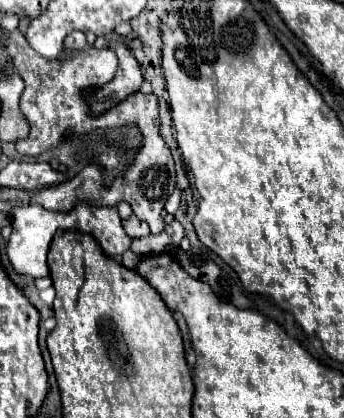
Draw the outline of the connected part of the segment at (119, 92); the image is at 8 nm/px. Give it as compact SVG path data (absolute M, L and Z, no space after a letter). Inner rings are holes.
M119 38L119 40L109 40L109 48L117 54L119 58L119 66L117 72L113 76L113 80L101 88L97 88L95 92L89 92L87 102L89 102L89 112L91 114L101 114L101 98L117 98L117 100L125 100L129 94L137 92L143 84L143 74L141 68L133 56L133 52L127 48L127 44Z

